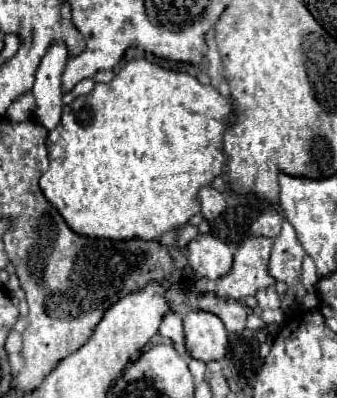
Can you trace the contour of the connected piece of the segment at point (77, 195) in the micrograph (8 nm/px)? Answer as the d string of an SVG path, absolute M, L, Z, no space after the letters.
M147 58L131 60L117 72L117 76L111 82L95 84L95 88L89 94L79 96L71 104L63 106L61 122L57 124L55 130L49 132L49 138L47 138L49 170L39 180L41 192L49 200L49 204L53 208L57 208L57 212L65 218L69 228L73 232L81 234L81 236L105 238L105 240L133 240L133 238L159 240L161 234L185 226L195 214L199 214L199 208L201 208L199 200L197 200L199 188L205 186L205 184L211 184L211 180L221 174L221 168L223 168L223 162L225 162L225 156L223 156L223 132L227 128L229 112L231 112L229 100L225 96L221 96L213 86L201 84L195 76L176 69L165 69Z

